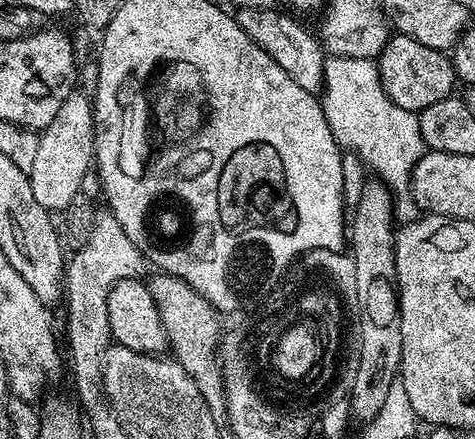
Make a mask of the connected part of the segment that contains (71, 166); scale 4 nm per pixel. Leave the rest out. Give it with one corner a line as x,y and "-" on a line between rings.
75,92
64,100
60,112
56,112
52,124
38,134
40,149
36,151
36,161
29,170
32,196
51,212
65,211
66,206
83,189
82,181
86,173
91,173
94,160
94,107
91,99
81,92

